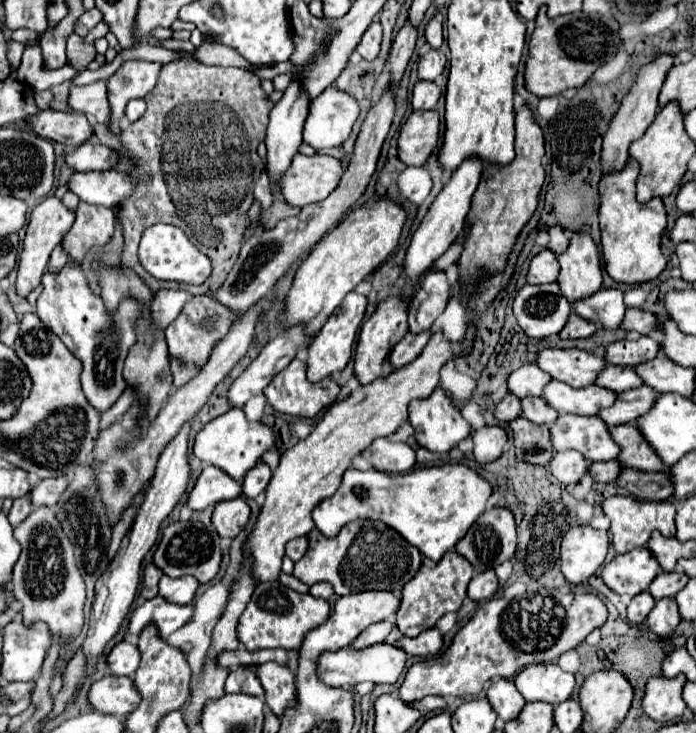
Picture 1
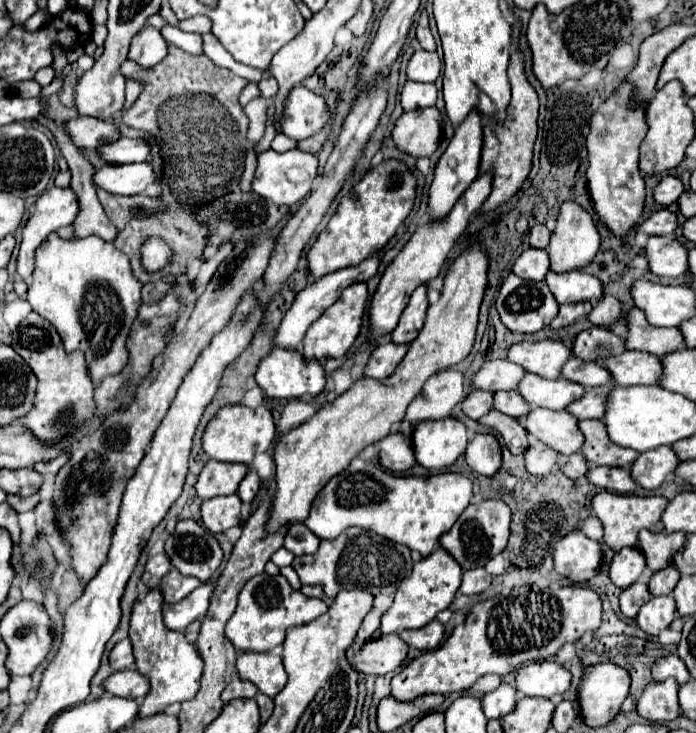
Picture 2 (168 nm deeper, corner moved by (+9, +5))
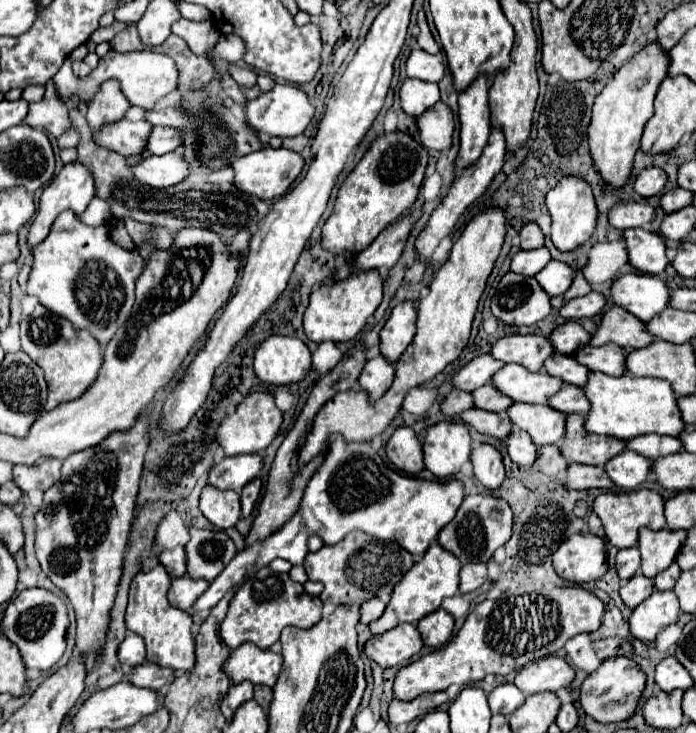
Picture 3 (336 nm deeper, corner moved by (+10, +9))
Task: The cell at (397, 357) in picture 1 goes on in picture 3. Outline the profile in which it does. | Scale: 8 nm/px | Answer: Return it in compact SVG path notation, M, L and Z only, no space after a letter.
M382 354L370 358L358 378L358 384L370 392L370 400L378 400L394 380L394 362L386 360Z

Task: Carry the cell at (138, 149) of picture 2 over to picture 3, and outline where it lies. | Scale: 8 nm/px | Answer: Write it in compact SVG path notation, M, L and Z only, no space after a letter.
M154 126L152 128L152 134L150 134L148 142L146 142L146 150L150 154L168 154L180 142L182 142L180 132L172 130L172 128L164 128L164 126Z

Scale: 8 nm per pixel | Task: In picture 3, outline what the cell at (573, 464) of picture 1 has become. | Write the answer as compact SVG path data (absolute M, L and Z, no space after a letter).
M512 428L512 436L508 436L506 444L512 462L516 462L518 466L534 466L534 462L538 460L538 446L532 442L528 432Z

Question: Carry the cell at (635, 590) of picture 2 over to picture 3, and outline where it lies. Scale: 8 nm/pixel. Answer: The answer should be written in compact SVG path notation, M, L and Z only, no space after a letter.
M636 572L636 576L632 576L622 588L620 588L620 598L622 602L634 610L640 602L644 602L650 594L654 592L654 582L650 578L646 578L642 572Z

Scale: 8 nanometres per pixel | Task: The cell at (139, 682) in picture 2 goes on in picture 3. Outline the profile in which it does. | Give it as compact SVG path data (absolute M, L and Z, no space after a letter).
M144 662L136 668L132 668L128 680L130 680L130 684L140 686L140 688L160 690L164 684L174 680L174 672L168 672L168 668L160 668L154 662Z

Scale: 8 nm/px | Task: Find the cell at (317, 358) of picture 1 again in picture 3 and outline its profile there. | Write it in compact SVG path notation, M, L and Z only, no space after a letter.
M376 270L364 274L358 272L344 282L326 282L310 294L310 304L304 312L304 332L316 344L350 342L362 332L366 320L376 312L380 302L382 302L382 278Z

